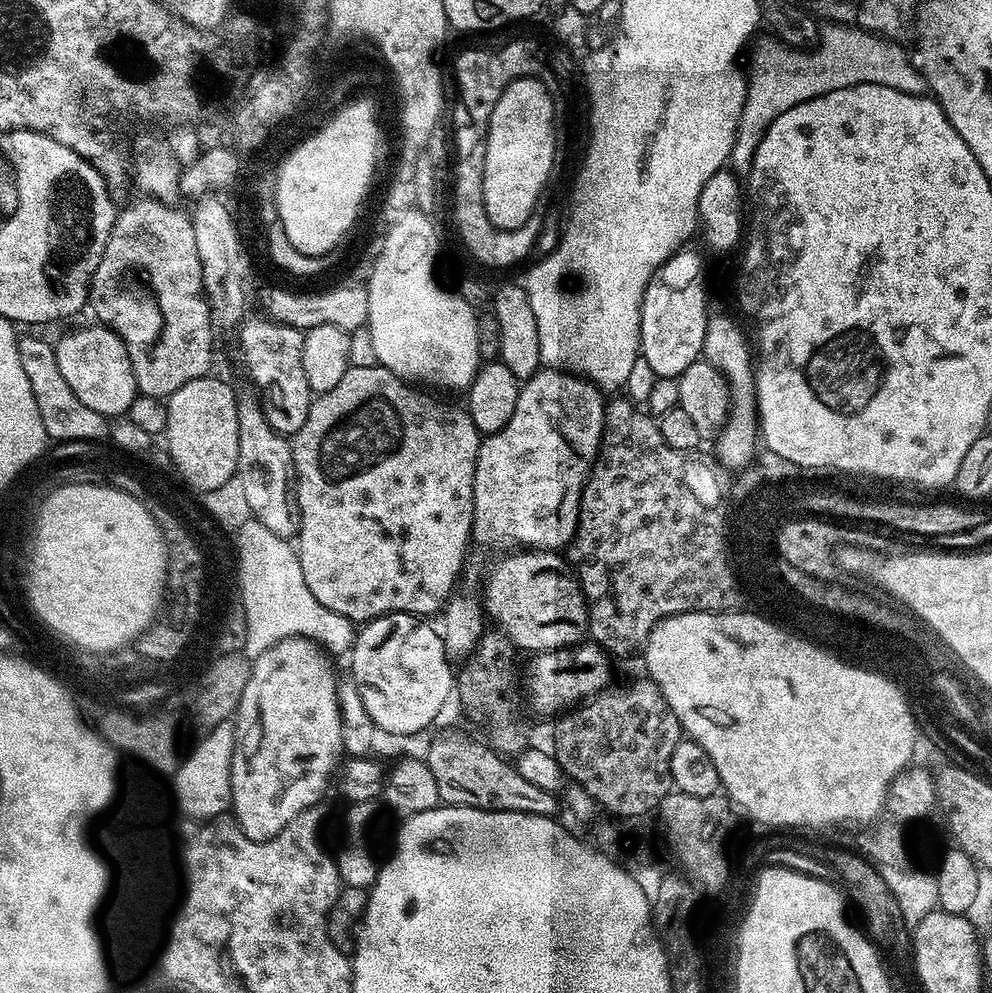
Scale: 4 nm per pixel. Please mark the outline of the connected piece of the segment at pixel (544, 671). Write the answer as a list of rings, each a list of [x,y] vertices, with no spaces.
[[[581,642],[573,644],[571,648],[555,648],[553,652],[542,652],[531,657],[528,664],[528,673],[523,673],[522,684],[528,687],[528,700],[532,708],[540,716],[552,716],[563,713],[585,700],[593,699],[609,687],[612,680],[612,664],[609,653],[605,652],[595,642]]]

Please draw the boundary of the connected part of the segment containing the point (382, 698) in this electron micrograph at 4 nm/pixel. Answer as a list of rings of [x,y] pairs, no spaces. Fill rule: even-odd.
[[[391,612],[385,616],[376,616],[357,631],[350,649],[351,656],[351,683],[355,684],[358,694],[362,694],[362,706],[366,706],[366,714],[370,714],[372,721],[384,732],[401,738],[412,736],[415,732],[430,727],[439,718],[444,703],[451,696],[453,699],[454,668],[448,665],[450,657],[442,638],[438,638],[435,627],[427,619],[410,612]]]

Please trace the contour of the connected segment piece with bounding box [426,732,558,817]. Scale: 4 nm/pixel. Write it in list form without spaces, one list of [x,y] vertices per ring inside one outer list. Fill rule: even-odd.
[[[444,732],[433,738],[426,763],[430,774],[434,774],[434,782],[438,782],[441,801],[445,805],[555,817],[557,797],[534,786],[534,782],[526,782],[526,778],[522,778],[522,774],[518,774],[518,770],[505,757],[483,739],[480,740],[463,736],[460,732]]]

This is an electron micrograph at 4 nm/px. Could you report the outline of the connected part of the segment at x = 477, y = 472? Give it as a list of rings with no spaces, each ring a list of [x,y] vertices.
[[[544,366],[521,383],[510,422],[506,422],[502,430],[485,435],[480,441],[474,470],[472,540],[475,543],[484,548],[504,548],[500,550],[512,550],[517,546],[524,550],[567,549],[576,536],[584,484],[600,453],[605,407],[605,393],[592,381],[570,372]]]

